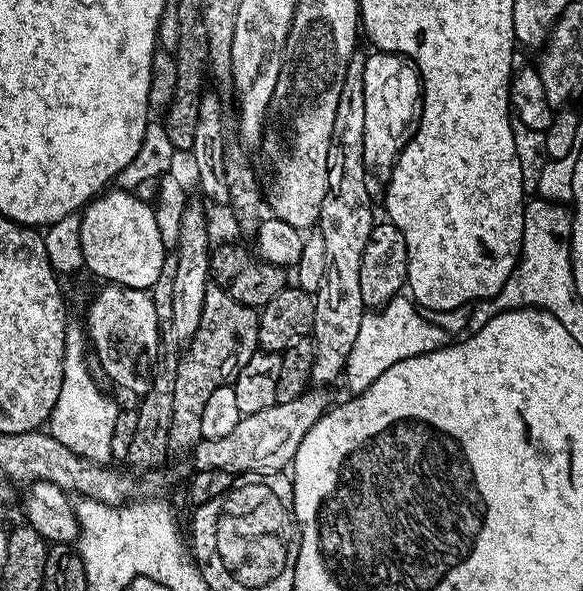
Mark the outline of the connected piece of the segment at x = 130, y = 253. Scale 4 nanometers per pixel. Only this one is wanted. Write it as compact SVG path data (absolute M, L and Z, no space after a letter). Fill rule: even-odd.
M110 189L91 199L81 214L80 248L83 250L85 270L102 279L98 281L118 283L137 291L149 292L154 288L156 277L160 277L160 269L164 269L164 261L168 258L168 248L164 241L160 241L160 225L156 225L153 206L134 195L133 190Z

